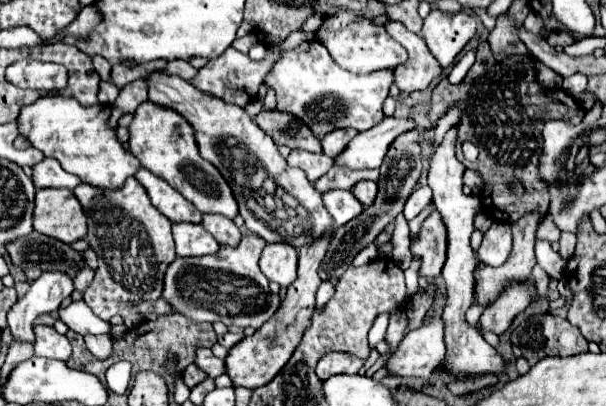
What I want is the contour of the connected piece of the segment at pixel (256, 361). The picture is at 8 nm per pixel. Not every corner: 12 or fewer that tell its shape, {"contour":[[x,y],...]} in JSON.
{"contour":[[331,233],[299,249],[277,313],[231,347],[235,387],[269,383],[299,347]]}

